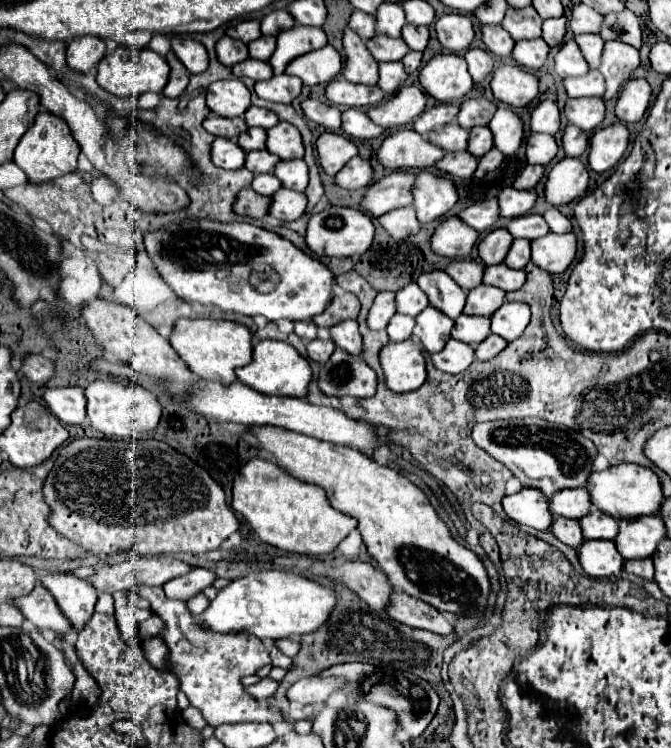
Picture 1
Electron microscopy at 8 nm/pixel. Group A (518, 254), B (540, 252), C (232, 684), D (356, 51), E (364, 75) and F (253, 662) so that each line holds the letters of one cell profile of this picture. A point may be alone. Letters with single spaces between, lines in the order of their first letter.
A
B
C F
D E

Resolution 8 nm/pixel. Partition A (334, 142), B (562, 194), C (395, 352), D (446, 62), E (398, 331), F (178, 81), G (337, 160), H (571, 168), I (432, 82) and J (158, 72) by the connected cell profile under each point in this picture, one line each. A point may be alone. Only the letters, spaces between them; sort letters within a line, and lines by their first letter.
A G
B H
C
D I
E
F
J

